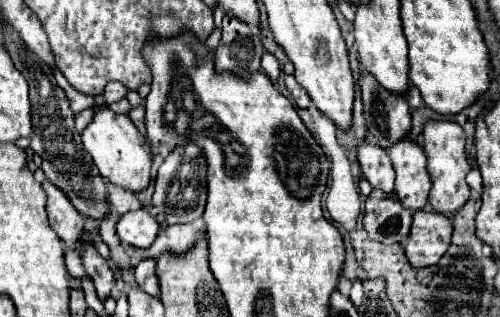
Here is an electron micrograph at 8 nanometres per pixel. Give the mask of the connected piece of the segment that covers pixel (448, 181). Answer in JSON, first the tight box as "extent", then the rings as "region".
{"extent":[423,119,471,215],"region":[[[429,119],[423,127],[423,149],[427,153],[427,171],[433,183],[431,193],[429,193],[429,205],[437,213],[453,215],[469,199],[469,185],[465,183],[465,175],[469,173],[471,167],[465,155],[465,133],[461,125],[455,121],[445,121],[445,119],[441,121]]]}

